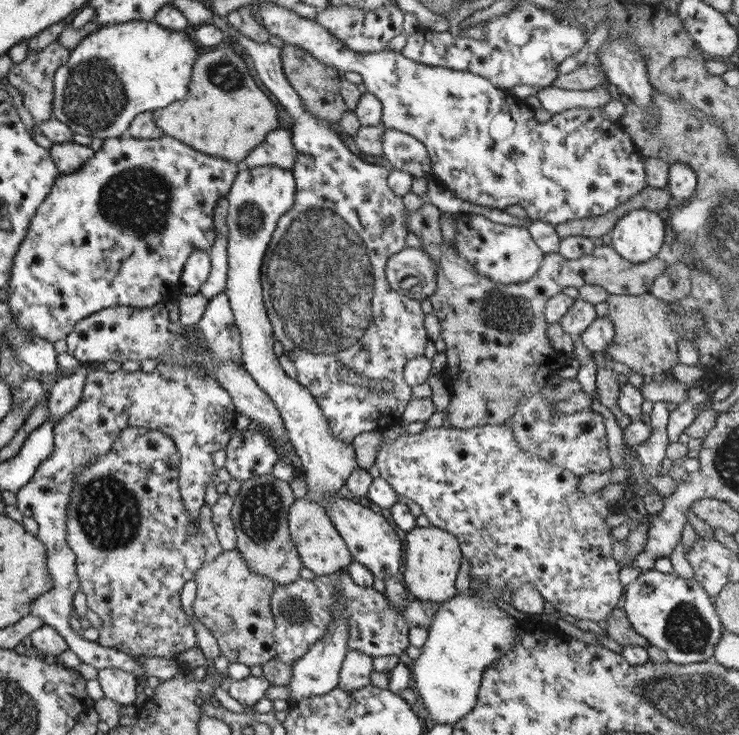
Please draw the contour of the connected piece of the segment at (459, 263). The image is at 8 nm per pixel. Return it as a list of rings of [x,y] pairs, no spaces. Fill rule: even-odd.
[[[424,200],[417,210],[405,211],[404,226],[407,233],[414,234],[421,241],[420,248],[427,252],[430,262],[436,267],[434,277],[437,285],[428,300],[432,306],[432,314],[437,317],[441,327],[441,339],[445,343],[446,366],[443,372],[451,378],[451,387],[449,405],[443,413],[453,428],[467,429],[483,424],[501,424],[513,415],[525,391],[541,391],[547,378],[567,364],[569,357],[555,351],[545,336],[547,325],[543,318],[543,307],[549,297],[561,293],[567,286],[578,289],[585,284],[601,286],[609,295],[637,296],[647,293],[653,280],[661,275],[669,264],[683,262],[691,267],[697,259],[694,256],[695,250],[688,243],[681,243],[676,238],[669,244],[663,244],[656,256],[650,260],[635,264],[620,258],[610,246],[601,245],[593,247],[589,254],[576,260],[563,259],[556,252],[544,253],[540,268],[530,280],[519,284],[495,284],[478,276],[462,257],[459,258],[455,246],[445,246],[442,243],[440,215],[440,211],[433,204]]]

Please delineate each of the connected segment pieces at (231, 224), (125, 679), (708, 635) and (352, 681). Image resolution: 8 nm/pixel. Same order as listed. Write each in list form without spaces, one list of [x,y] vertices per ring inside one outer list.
[[[277,166],[239,167],[225,198],[227,202],[226,281],[224,293],[229,302],[234,324],[239,334],[242,366],[265,394],[273,401],[281,420],[287,440],[297,453],[304,469],[306,498],[321,504],[323,508],[333,501],[339,487],[355,469],[353,444],[343,444],[331,434],[327,420],[311,392],[301,384],[289,379],[281,369],[273,353],[272,329],[263,308],[259,268],[265,249],[274,234],[281,215],[294,204],[295,183],[291,171]]]
[[[101,668],[97,674],[97,682],[101,686],[104,698],[115,705],[134,705],[136,699],[136,680],[119,668]]]
[[[647,570],[628,584],[623,591],[623,612],[631,628],[642,636],[651,646],[665,652],[668,662],[673,664],[689,664],[711,659],[715,644],[721,636],[720,622],[715,614],[711,598],[695,579],[684,579],[673,572],[662,573]]]
[[[347,650],[338,673],[338,688],[341,691],[355,691],[370,685],[371,659],[359,651]]]

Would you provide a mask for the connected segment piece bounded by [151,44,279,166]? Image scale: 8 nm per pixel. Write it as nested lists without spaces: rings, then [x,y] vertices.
[[[220,45],[197,57],[191,65],[189,92],[183,100],[168,104],[165,108],[153,110],[153,122],[162,130],[163,135],[170,136],[189,148],[197,150],[207,156],[217,156],[223,160],[231,160],[241,166],[243,158],[259,146],[267,132],[279,127],[277,123],[277,108],[273,102],[253,83],[241,54],[228,45]]]

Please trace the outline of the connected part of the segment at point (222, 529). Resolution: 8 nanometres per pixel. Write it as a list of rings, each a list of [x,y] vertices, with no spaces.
[[[223,493],[210,507],[210,519],[213,523],[215,536],[223,551],[236,548],[236,534],[231,520],[230,510],[233,508],[233,499]]]

